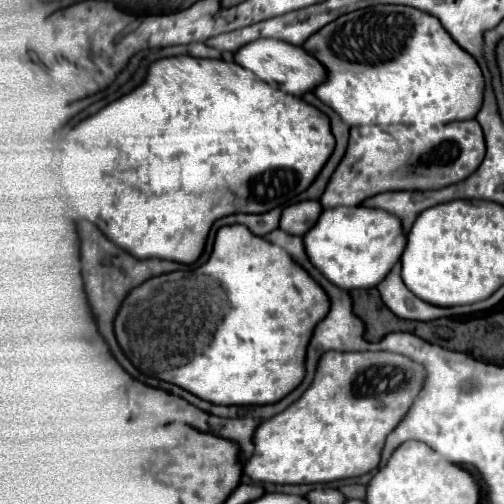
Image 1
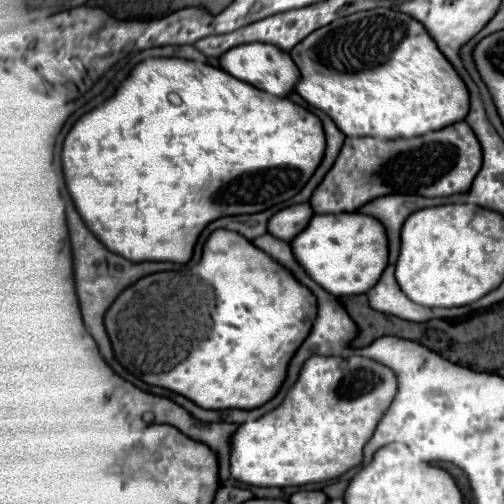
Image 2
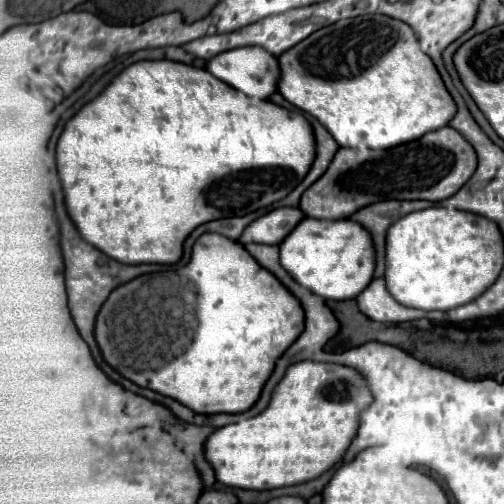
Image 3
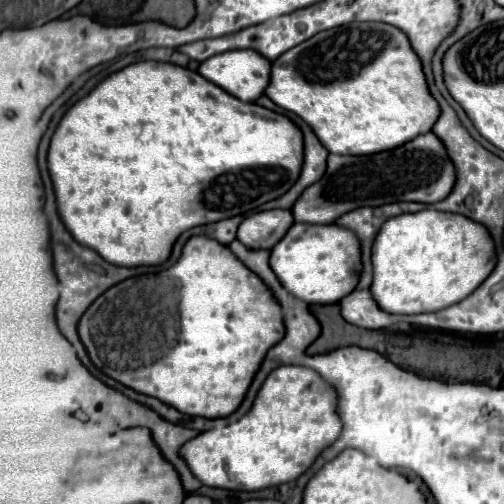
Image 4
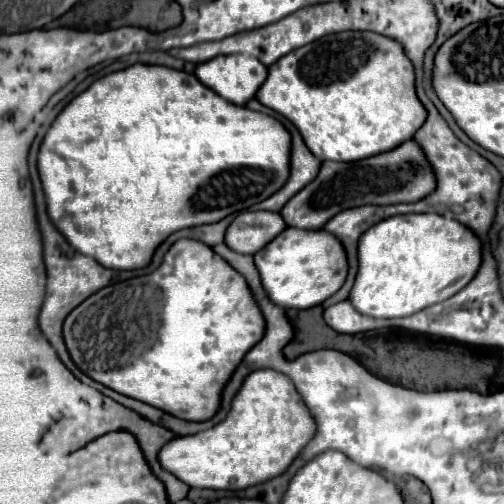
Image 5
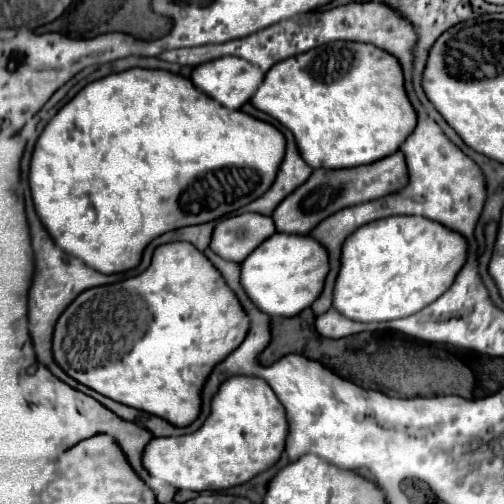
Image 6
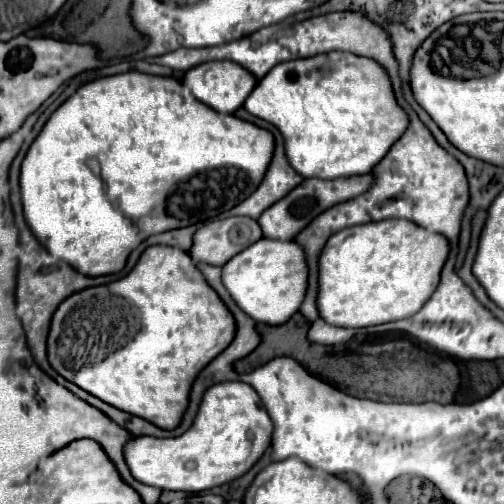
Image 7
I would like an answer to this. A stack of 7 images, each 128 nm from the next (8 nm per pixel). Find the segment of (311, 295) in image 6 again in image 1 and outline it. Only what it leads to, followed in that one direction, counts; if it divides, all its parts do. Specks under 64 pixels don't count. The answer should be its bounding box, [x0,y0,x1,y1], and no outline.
[304,208,406,290]

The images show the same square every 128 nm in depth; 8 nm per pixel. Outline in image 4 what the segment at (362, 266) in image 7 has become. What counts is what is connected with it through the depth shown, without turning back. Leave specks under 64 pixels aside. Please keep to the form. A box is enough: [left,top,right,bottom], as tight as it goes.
[372,210,496,314]

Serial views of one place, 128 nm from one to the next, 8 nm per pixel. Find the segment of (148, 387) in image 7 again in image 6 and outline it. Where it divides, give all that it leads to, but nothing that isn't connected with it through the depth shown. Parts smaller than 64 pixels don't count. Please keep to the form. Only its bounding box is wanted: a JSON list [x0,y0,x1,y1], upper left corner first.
[54,242,250,426]

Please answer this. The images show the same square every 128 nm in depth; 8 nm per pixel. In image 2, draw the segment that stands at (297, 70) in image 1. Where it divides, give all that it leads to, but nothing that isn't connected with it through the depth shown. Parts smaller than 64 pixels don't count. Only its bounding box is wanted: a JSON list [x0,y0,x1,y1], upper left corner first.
[220,44,300,96]

